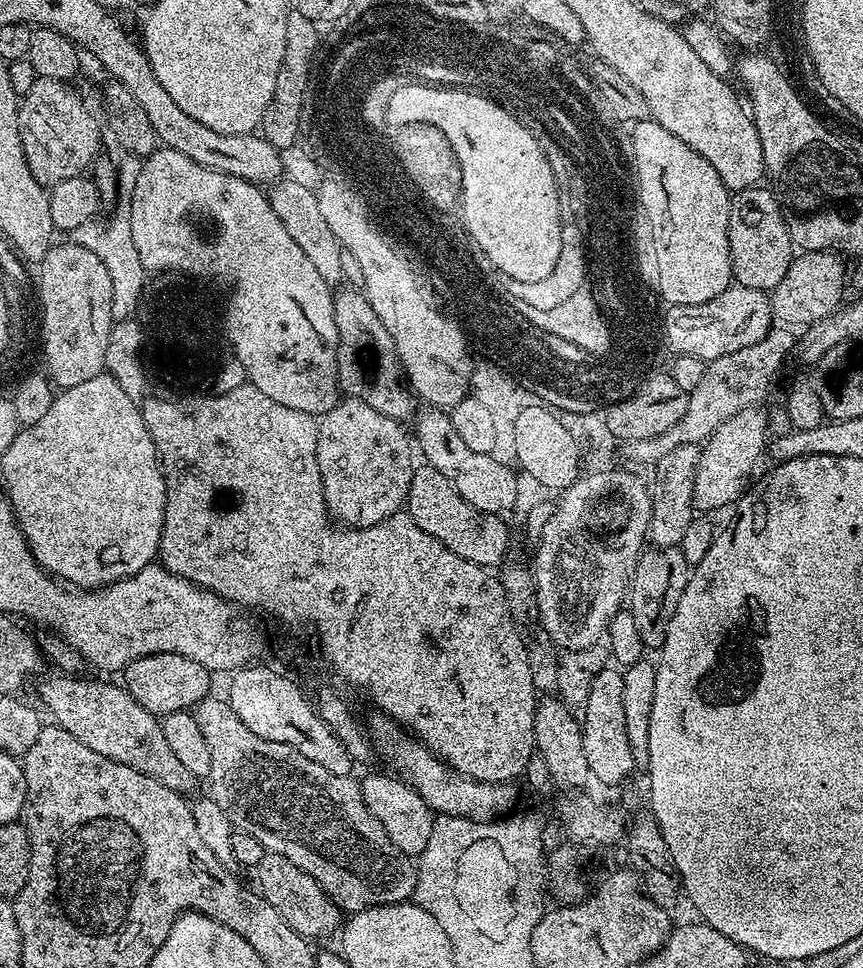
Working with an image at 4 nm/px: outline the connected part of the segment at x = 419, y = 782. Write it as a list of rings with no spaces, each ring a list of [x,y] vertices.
[[[383,714],[375,715],[369,718],[368,728],[372,731],[372,744],[376,747],[377,754],[389,764],[387,767],[395,775],[407,782],[424,799],[433,813],[466,816],[469,820],[494,820],[507,817],[513,811],[511,808],[516,804],[516,788],[512,784],[515,783],[463,776],[435,756],[425,744],[420,743],[395,720]]]

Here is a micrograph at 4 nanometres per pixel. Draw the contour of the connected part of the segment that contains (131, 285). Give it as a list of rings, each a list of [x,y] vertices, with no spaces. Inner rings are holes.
[[[117,207],[110,218],[100,220],[94,218],[90,223],[84,223],[70,234],[75,244],[86,246],[88,250],[103,259],[106,270],[110,273],[112,290],[112,315],[115,319],[131,319],[139,309],[139,302],[143,299],[143,292],[147,287],[148,270],[138,255],[138,248],[134,245],[132,227],[130,226],[128,208]]]

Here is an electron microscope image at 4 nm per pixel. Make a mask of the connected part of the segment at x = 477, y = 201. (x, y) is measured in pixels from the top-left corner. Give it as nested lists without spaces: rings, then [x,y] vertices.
[[[427,83],[408,85],[397,90],[390,97],[388,108],[388,123],[391,125],[402,125],[408,123],[426,123],[430,126],[442,130],[446,138],[449,139],[450,146],[453,147],[454,154],[461,166],[461,194],[462,211],[465,226],[474,238],[475,242],[482,248],[482,253],[486,258],[490,258],[492,265],[500,274],[510,274],[513,278],[518,278],[519,282],[538,282],[540,278],[545,278],[554,269],[554,264],[559,258],[560,250],[560,212],[559,212],[559,192],[556,189],[556,180],[551,172],[550,162],[545,158],[539,144],[535,138],[523,127],[506,122],[506,117],[502,115],[500,109],[493,108],[490,99],[476,95],[473,92],[457,90],[447,86],[429,86]]]

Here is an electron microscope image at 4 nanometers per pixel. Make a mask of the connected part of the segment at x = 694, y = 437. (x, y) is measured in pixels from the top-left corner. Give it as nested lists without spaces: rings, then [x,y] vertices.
[[[773,327],[766,338],[762,338],[762,342],[756,342],[754,346],[742,346],[742,350],[734,350],[734,354],[722,354],[722,358],[707,361],[702,382],[698,382],[698,386],[688,393],[686,414],[682,414],[682,418],[674,422],[670,430],[654,434],[654,438],[623,441],[625,458],[636,464],[655,466],[662,458],[666,458],[666,454],[678,450],[678,446],[703,445],[712,432],[726,422],[726,418],[732,418],[747,408],[757,407],[761,403],[759,400],[767,394],[772,379],[779,374],[784,359],[792,352],[792,336],[788,332],[791,331],[787,327]]]

